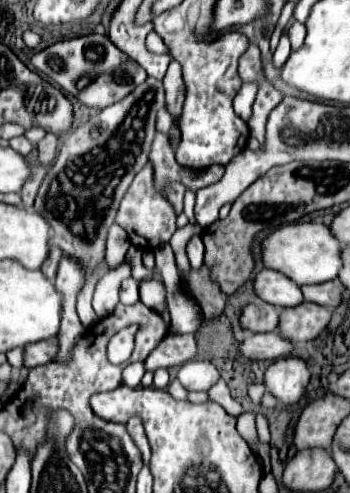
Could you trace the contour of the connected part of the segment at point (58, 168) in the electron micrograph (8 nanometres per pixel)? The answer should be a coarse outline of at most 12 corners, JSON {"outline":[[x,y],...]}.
{"outline":[[162,81],[66,137],[34,209],[90,277],[148,163]]}

